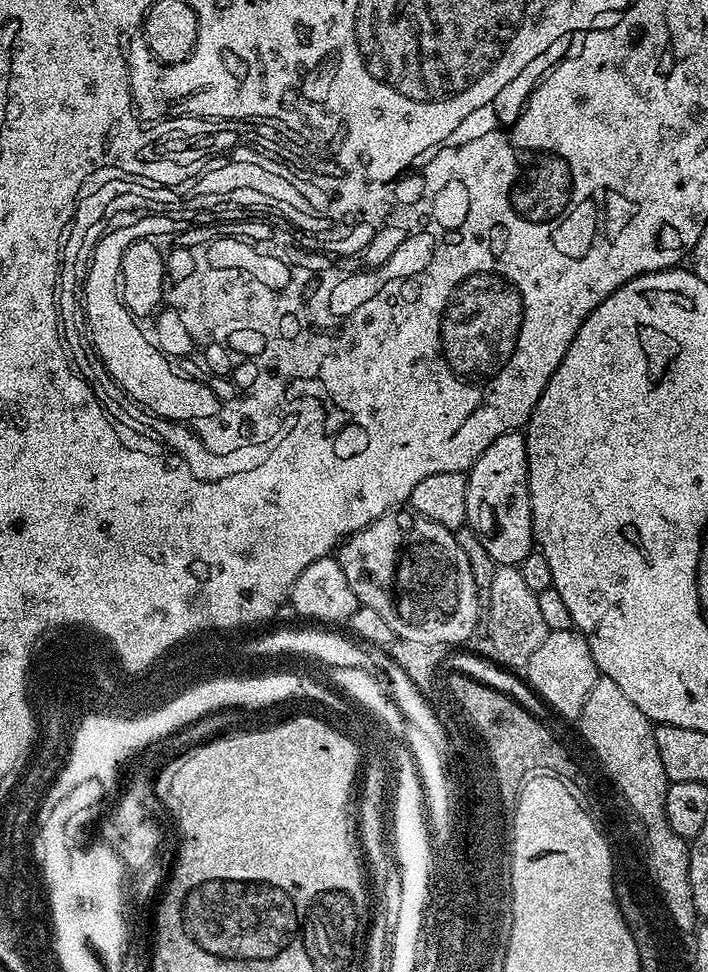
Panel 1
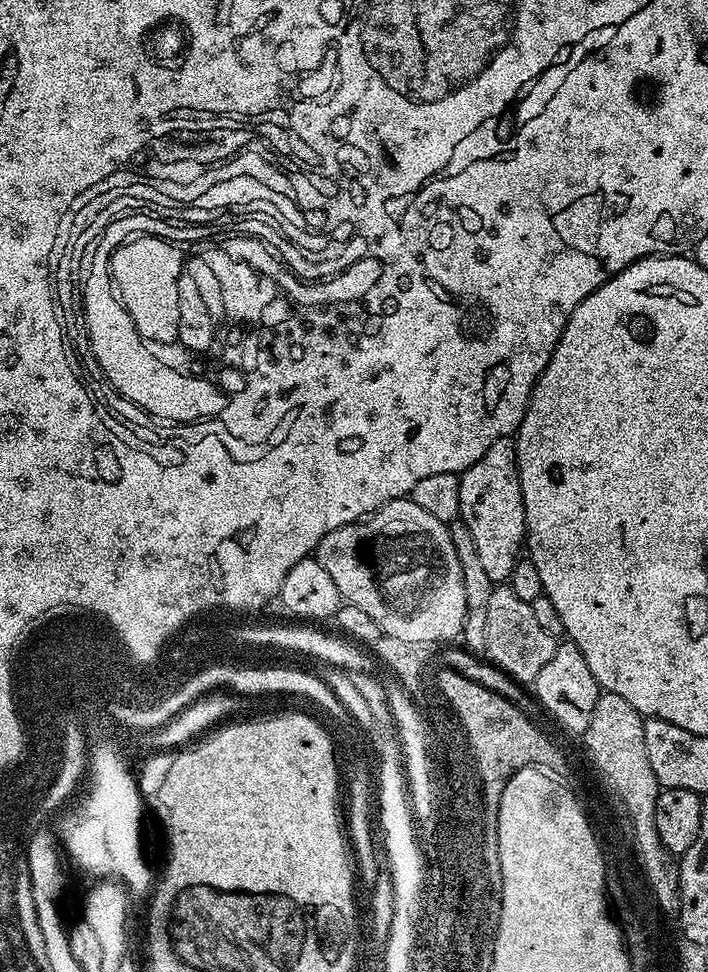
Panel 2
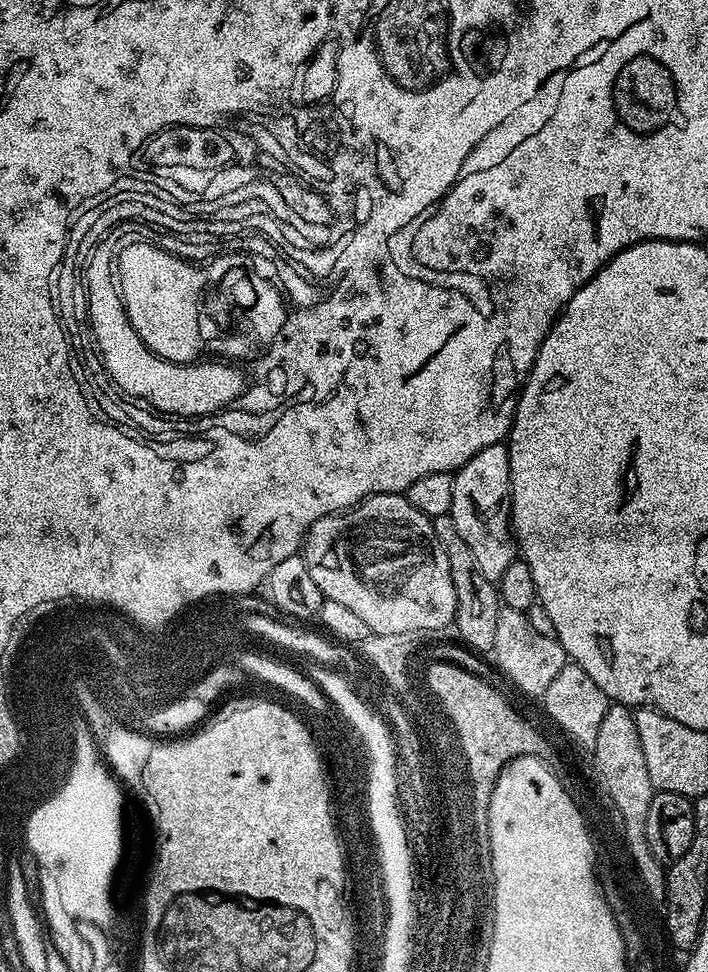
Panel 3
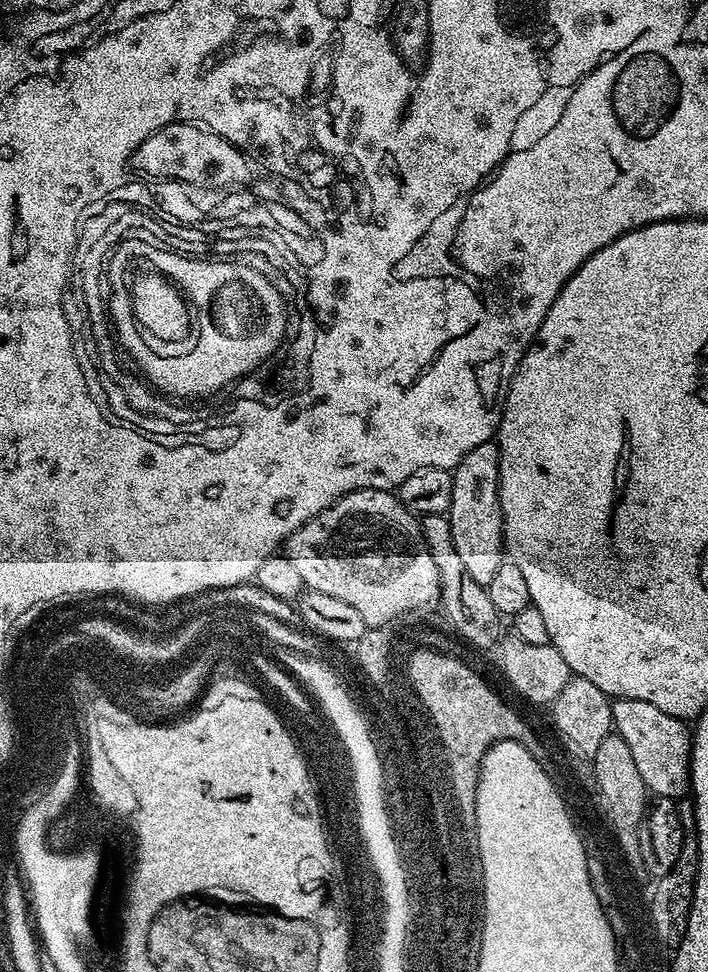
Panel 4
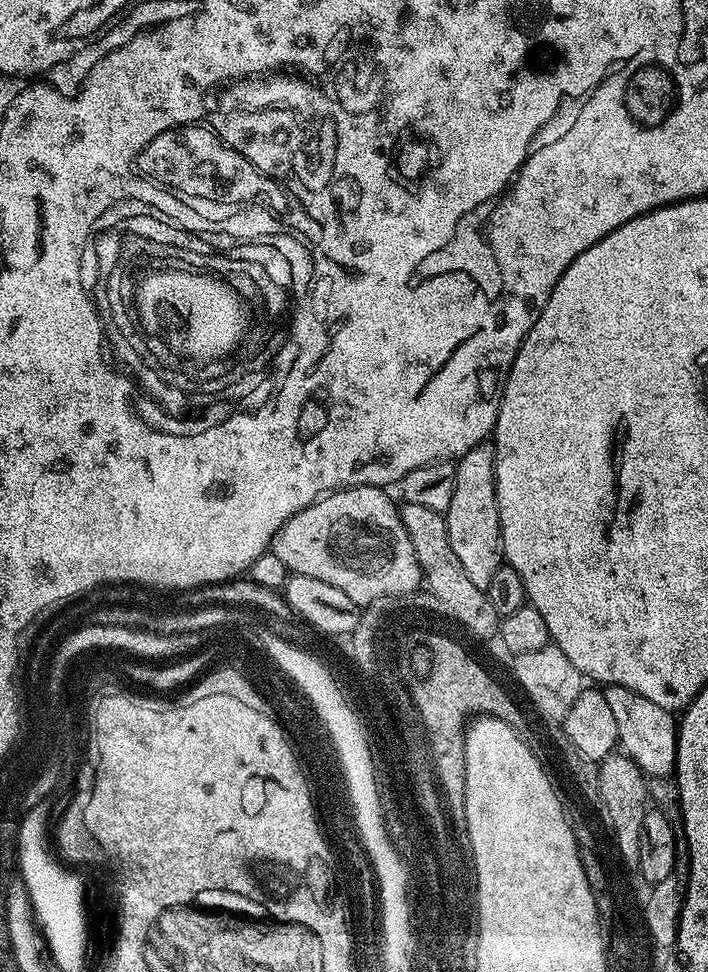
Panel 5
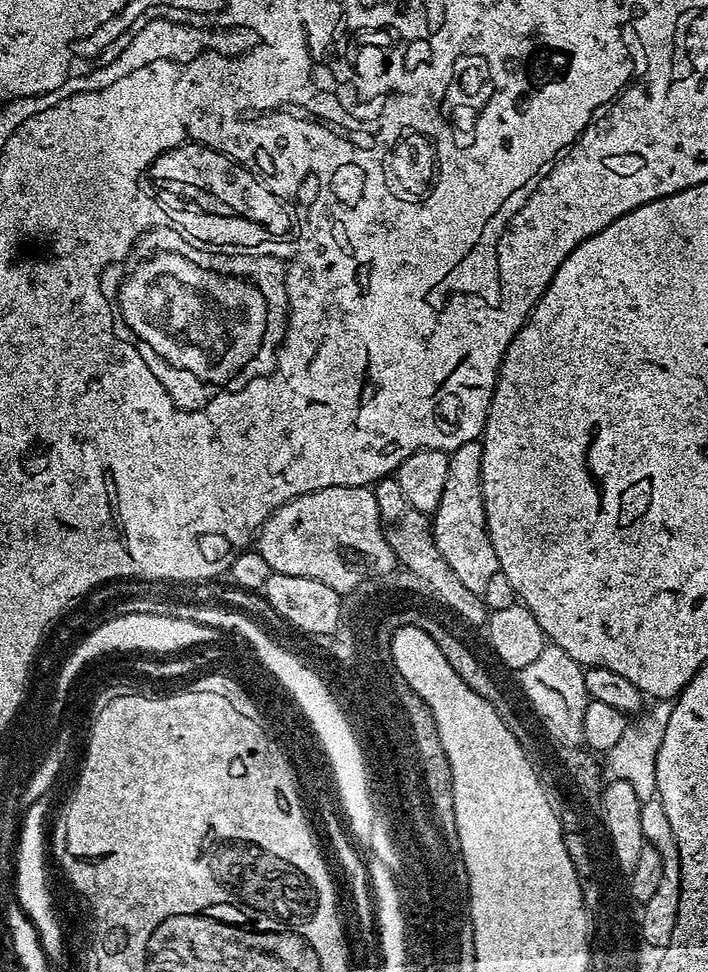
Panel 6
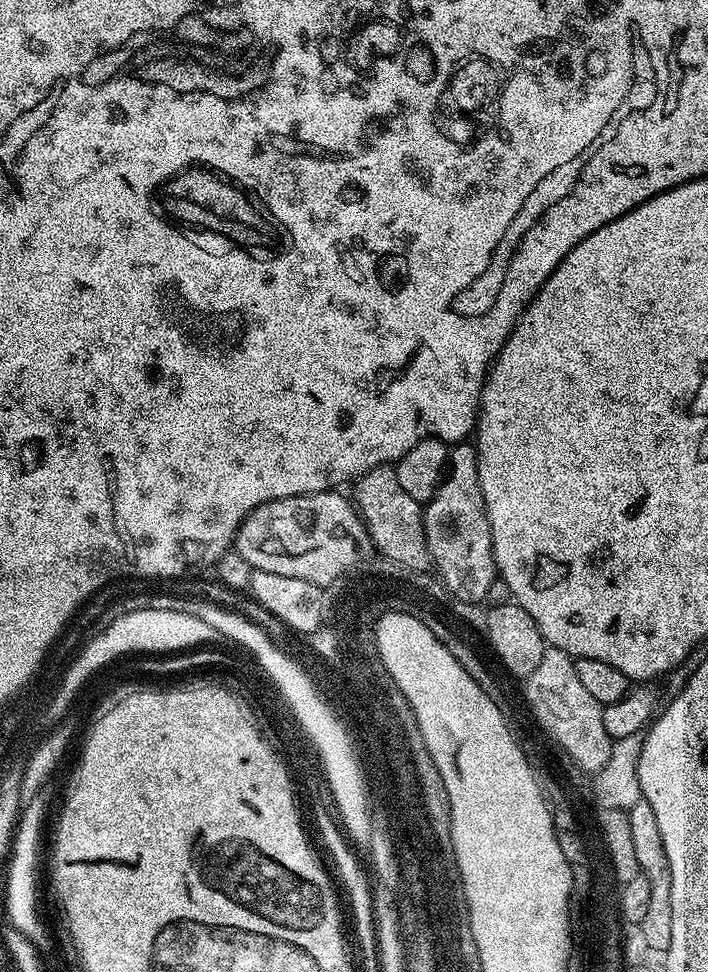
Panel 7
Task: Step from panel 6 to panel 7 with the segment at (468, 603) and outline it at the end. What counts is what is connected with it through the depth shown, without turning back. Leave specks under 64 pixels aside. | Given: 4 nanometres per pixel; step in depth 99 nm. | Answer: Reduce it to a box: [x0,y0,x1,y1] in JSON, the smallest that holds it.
[350,464,432,573]

